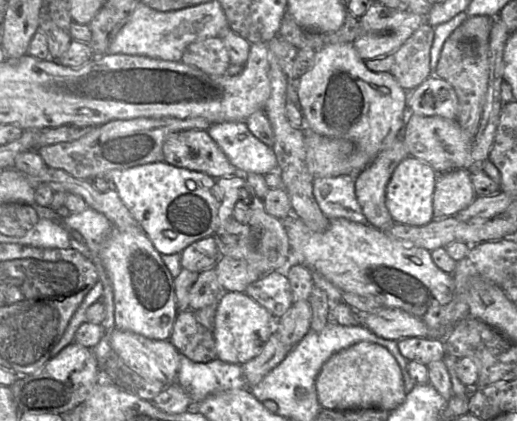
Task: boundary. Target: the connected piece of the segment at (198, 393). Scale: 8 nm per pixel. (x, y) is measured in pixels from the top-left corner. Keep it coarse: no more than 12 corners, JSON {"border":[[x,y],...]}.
{"border":[[179,353],[177,382],[197,405],[247,388],[239,364]]}

